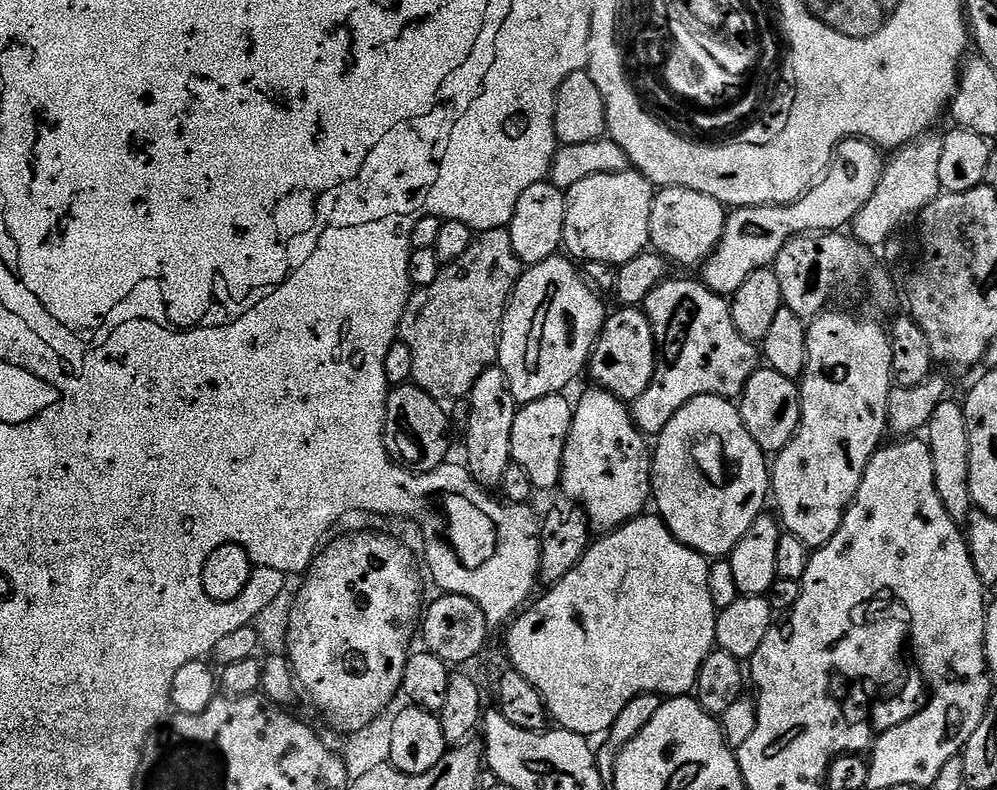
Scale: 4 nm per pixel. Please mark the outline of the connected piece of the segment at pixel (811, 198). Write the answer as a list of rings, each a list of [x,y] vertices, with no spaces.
[[[845,138],[837,144],[828,171],[794,203],[731,209],[718,246],[702,265],[702,283],[711,292],[731,297],[754,270],[773,267],[782,246],[796,236],[847,229],[858,210],[862,210],[874,190],[878,190],[886,163],[885,157],[880,156],[883,156],[881,149],[869,140]]]

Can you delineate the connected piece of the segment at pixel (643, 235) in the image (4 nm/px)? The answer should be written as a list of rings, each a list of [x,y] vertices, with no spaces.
[[[635,170],[622,174],[594,174],[594,178],[582,178],[582,182],[566,189],[563,251],[576,262],[589,260],[590,262],[606,262],[613,266],[630,262],[630,258],[634,258],[649,247],[653,195],[654,186],[643,174]]]

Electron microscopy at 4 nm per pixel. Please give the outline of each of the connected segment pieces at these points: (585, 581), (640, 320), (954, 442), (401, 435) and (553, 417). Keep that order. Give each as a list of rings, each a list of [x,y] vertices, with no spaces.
[[[645,514],[637,516],[635,520],[626,522],[621,528],[615,528],[613,532],[601,535],[600,541],[589,543],[588,549],[584,556],[562,578],[557,584],[551,585],[548,592],[540,601],[529,603],[507,625],[508,637],[505,638],[504,644],[508,647],[508,660],[511,671],[522,674],[534,690],[544,700],[544,706],[548,709],[548,715],[559,727],[570,730],[579,736],[595,738],[603,732],[608,732],[616,724],[616,719],[631,706],[632,700],[639,696],[648,696],[653,692],[659,698],[671,698],[673,696],[687,696],[696,687],[696,679],[702,670],[702,662],[716,648],[716,617],[718,609],[710,598],[710,578],[708,569],[710,567],[709,557],[703,556],[701,552],[694,551],[690,546],[686,546],[676,537],[656,514]]]
[[[643,307],[615,309],[617,312],[607,317],[604,329],[601,330],[596,346],[592,350],[590,373],[595,387],[604,388],[618,399],[631,402],[638,398],[638,394],[646,391],[646,386],[654,378],[656,369],[656,343],[654,330],[650,318],[644,313]]]
[[[946,398],[937,406],[934,414],[930,414],[926,443],[934,462],[934,486],[938,486],[938,498],[942,498],[946,510],[957,522],[963,521],[963,516],[974,508],[970,498],[970,434],[963,403],[955,404],[952,398]]]
[[[409,382],[393,387],[386,402],[386,422],[384,423],[384,445],[388,455],[402,468],[417,472],[433,472],[449,459],[448,451],[452,448],[452,424],[444,413],[445,405],[426,394],[415,384]]]
[[[557,394],[538,398],[534,402],[523,405],[514,418],[512,431],[512,462],[522,466],[530,477],[533,489],[555,489],[560,483],[562,474],[562,458],[566,450],[566,438],[572,425],[573,405],[568,404],[567,395]]]

